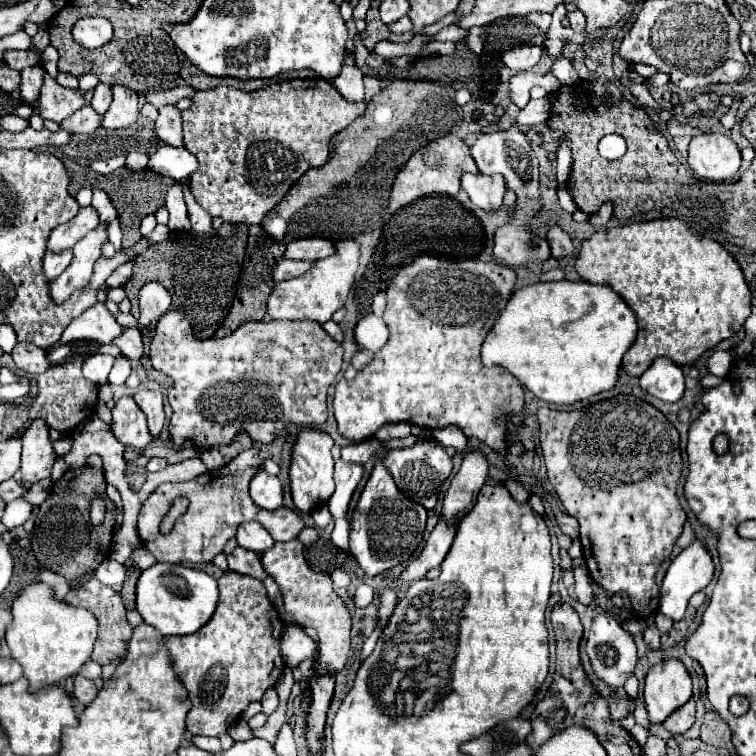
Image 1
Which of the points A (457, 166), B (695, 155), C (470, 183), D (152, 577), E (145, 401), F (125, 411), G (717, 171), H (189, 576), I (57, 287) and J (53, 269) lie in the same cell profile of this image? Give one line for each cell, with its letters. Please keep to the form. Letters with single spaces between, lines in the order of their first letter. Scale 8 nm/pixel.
A
B G
C
D H
E
F
I
J

